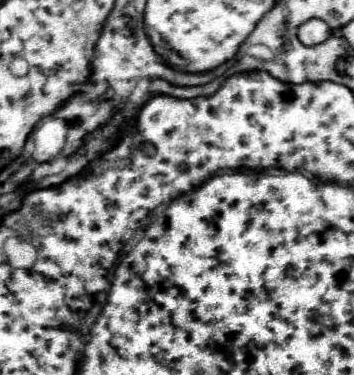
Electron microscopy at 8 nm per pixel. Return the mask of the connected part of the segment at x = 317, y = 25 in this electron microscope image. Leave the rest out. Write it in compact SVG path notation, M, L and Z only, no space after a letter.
M310 19L298 26L297 36L304 46L316 46L330 36L330 28L320 19Z

